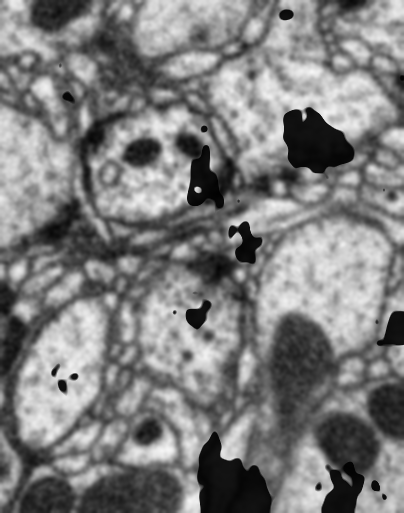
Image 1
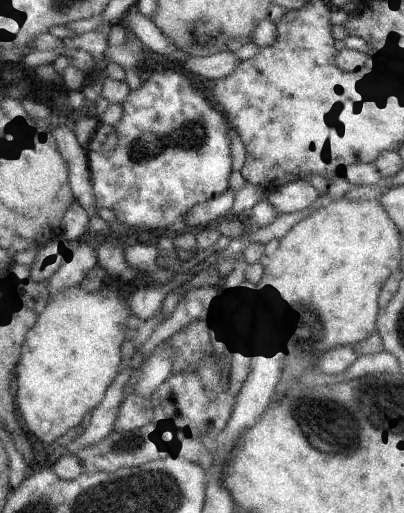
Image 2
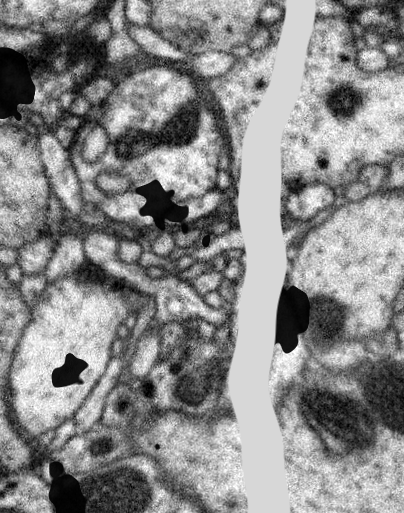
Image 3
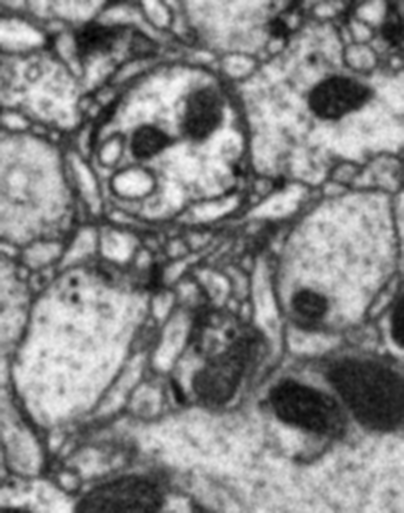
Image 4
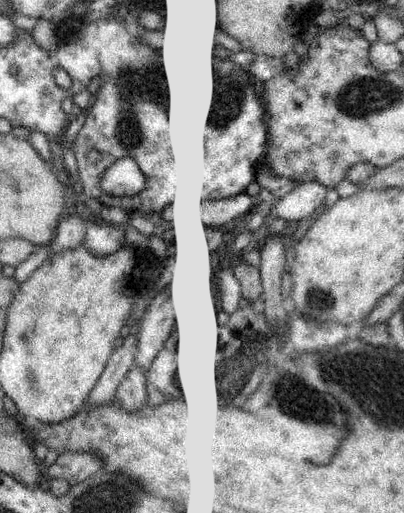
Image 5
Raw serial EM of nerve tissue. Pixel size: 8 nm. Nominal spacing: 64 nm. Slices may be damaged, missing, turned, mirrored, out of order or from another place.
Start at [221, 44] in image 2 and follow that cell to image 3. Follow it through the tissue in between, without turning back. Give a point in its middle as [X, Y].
[209, 7]

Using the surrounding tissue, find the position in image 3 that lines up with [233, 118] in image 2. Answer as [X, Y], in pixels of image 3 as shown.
[218, 116]

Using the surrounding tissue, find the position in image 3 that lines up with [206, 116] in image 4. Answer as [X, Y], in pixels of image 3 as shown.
[191, 114]

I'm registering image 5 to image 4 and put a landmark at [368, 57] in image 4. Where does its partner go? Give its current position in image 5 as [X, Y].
[392, 57]

